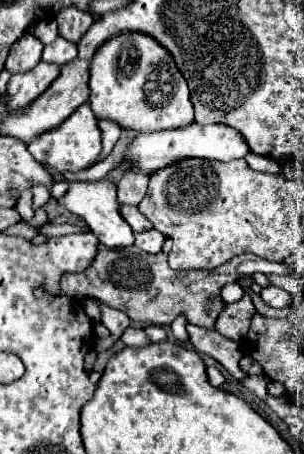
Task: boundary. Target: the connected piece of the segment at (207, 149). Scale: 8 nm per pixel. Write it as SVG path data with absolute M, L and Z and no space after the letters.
M191 124L187 128L177 128L177 130L165 130L165 132L153 132L153 134L135 134L131 144L127 146L121 162L127 162L129 168L139 168L147 176L153 176L161 168L171 166L171 164L185 160L185 158L205 158L205 160L229 162L235 158L245 158L247 152L249 152L247 142L233 128L227 128L225 124L211 124L211 126Z

